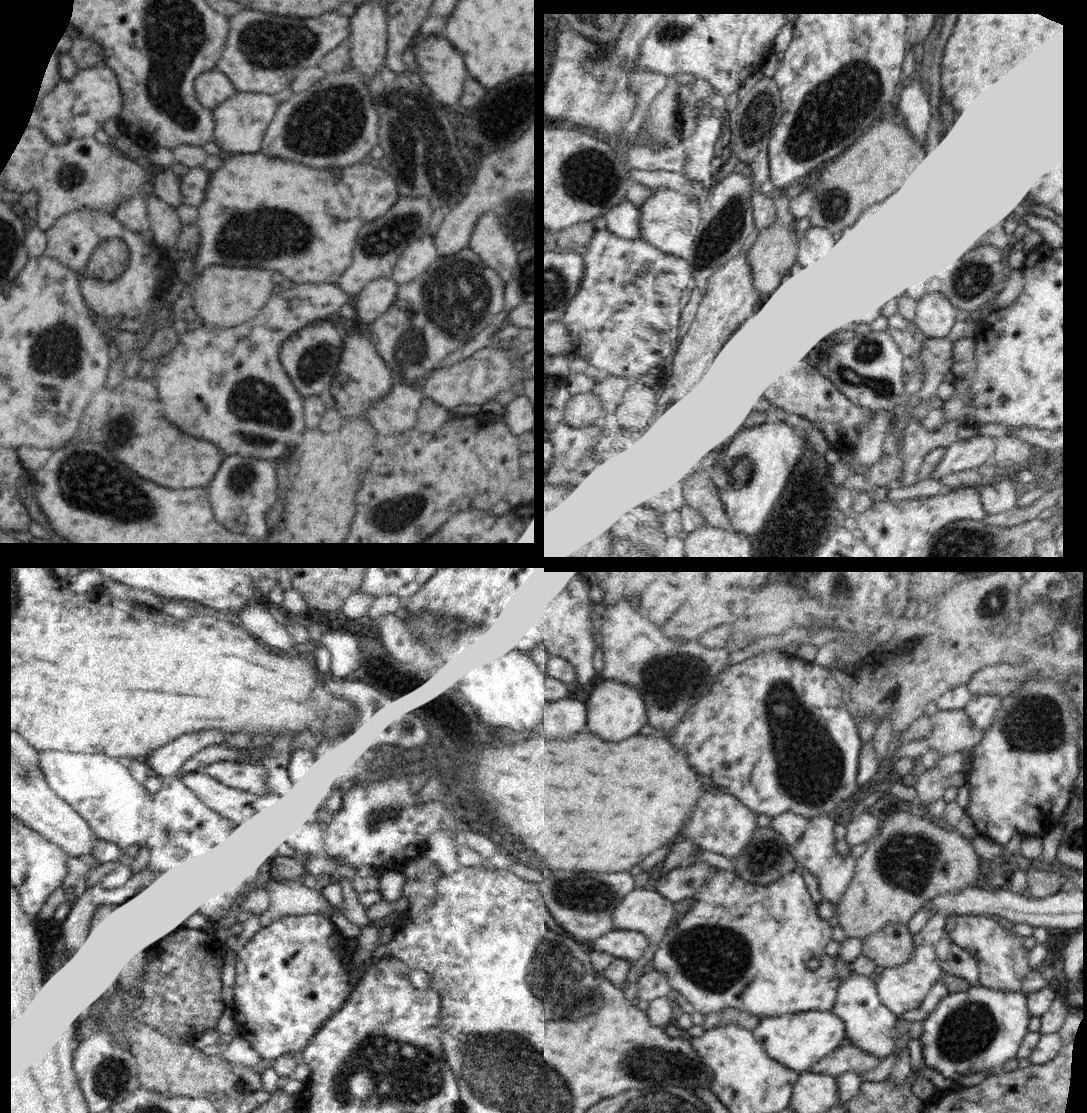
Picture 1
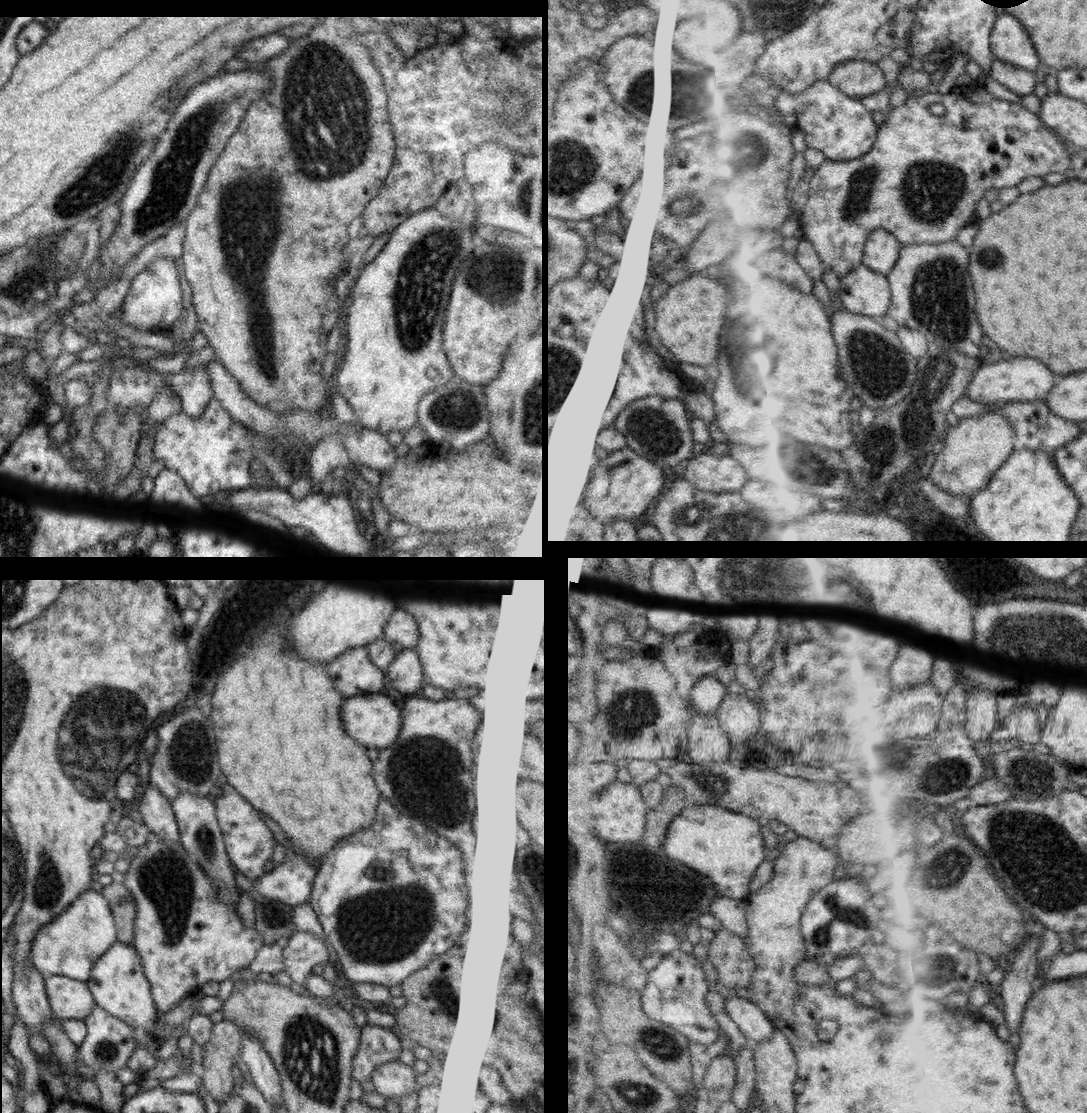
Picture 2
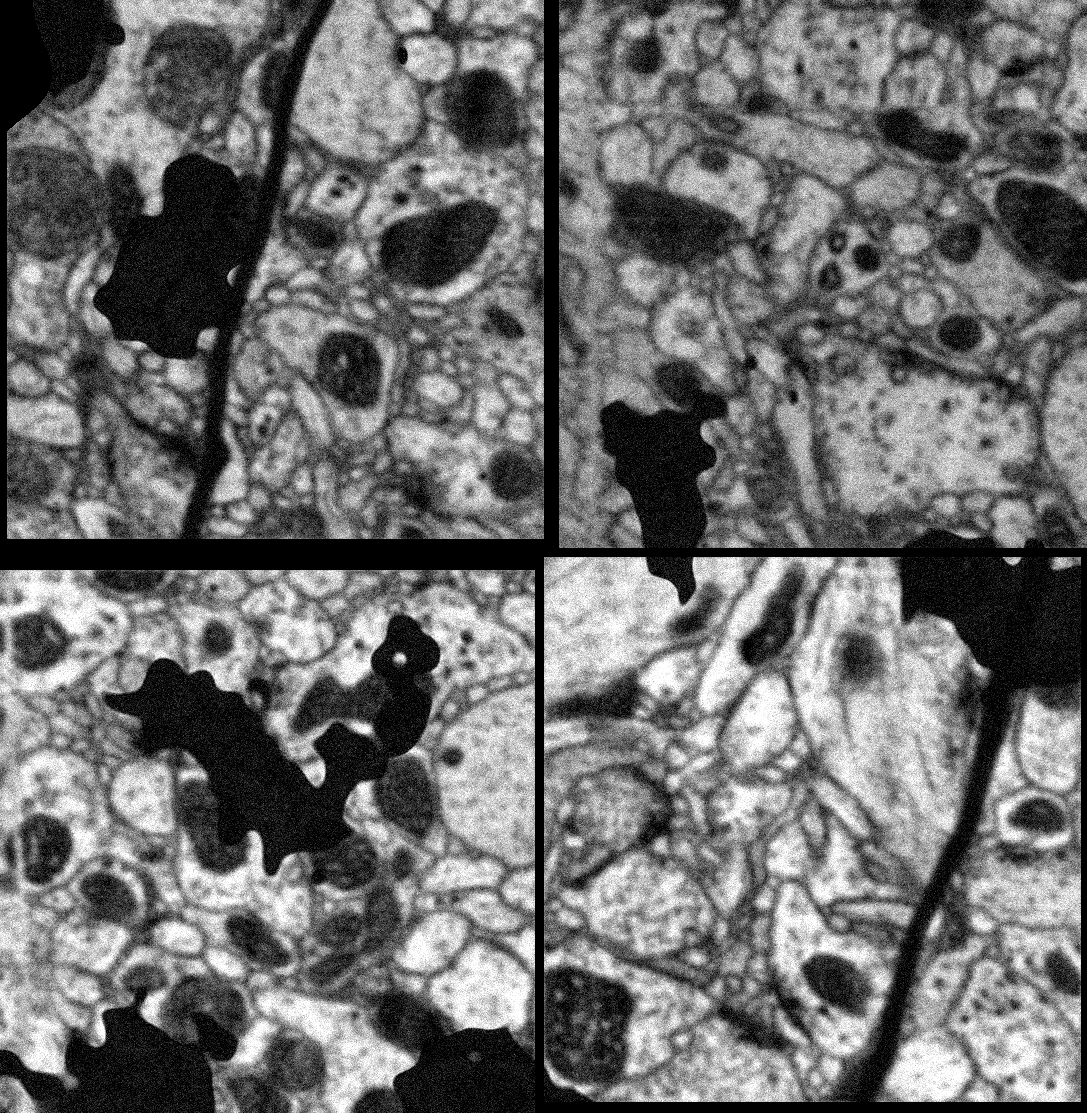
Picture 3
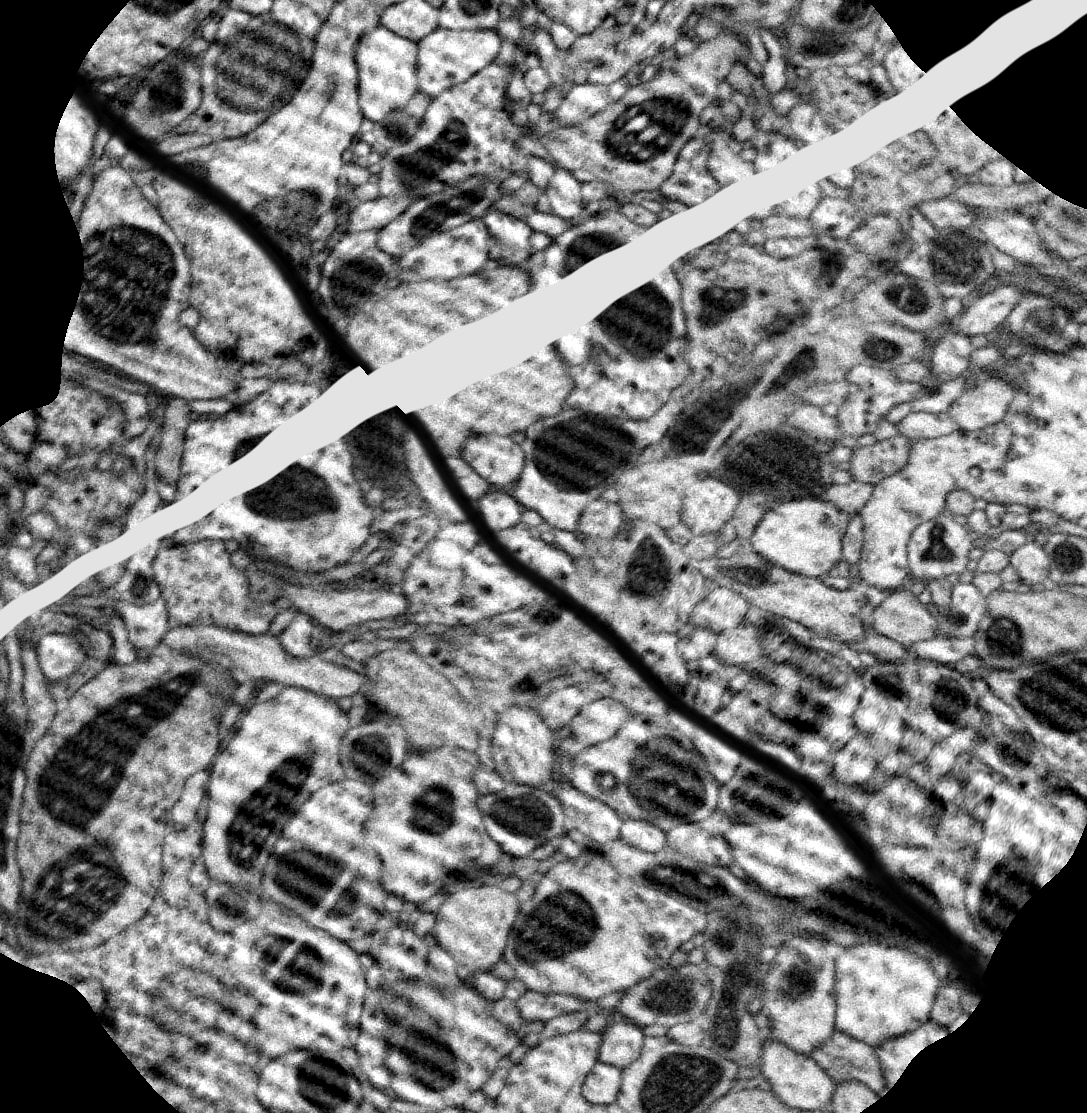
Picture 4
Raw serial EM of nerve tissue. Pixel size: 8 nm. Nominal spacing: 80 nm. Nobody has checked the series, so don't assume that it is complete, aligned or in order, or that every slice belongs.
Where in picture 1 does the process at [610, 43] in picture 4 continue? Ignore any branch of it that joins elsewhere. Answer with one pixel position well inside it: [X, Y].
[890, 947]

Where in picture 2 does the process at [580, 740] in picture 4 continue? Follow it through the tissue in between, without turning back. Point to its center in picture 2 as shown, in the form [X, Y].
[675, 582]

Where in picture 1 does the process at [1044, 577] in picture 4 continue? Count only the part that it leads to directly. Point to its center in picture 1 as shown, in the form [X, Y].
[934, 317]

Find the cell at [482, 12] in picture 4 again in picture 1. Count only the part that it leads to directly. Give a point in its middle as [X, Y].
[853, 1059]

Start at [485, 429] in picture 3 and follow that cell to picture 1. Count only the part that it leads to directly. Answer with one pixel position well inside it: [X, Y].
[953, 731]

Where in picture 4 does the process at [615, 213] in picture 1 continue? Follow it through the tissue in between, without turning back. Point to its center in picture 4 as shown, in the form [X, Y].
[857, 763]

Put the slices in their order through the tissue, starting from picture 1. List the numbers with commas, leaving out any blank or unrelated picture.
1, 3, 2, 4

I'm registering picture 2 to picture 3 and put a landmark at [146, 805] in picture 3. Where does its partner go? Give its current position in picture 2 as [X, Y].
[689, 334]

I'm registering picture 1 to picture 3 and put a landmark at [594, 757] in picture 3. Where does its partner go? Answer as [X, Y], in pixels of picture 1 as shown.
[130, 993]

